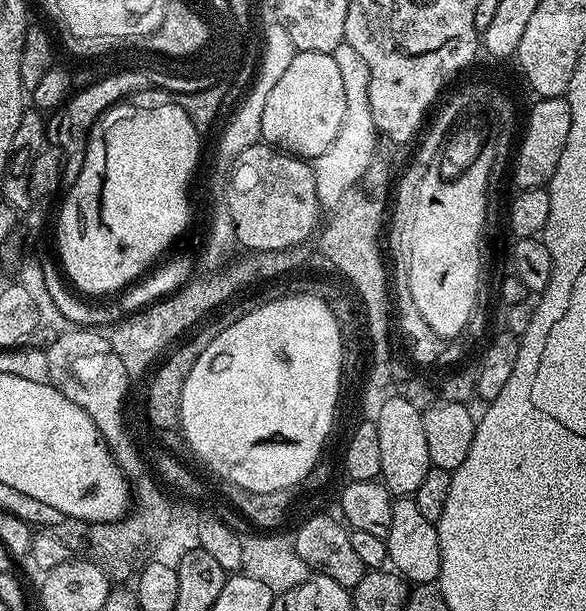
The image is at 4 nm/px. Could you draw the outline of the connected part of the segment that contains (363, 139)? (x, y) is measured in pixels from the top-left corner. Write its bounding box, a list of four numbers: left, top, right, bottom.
[314,42,378,203]

